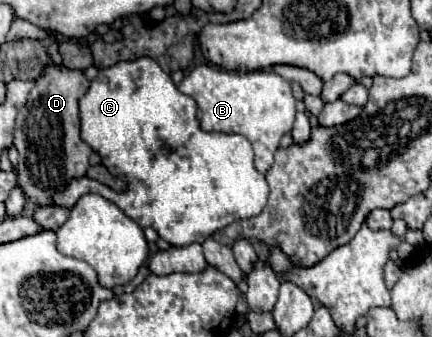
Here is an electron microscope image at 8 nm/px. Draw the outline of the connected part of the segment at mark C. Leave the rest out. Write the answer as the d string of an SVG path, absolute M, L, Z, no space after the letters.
M151 58L117 62L97 72L87 94L79 100L81 138L101 156L103 166L133 190L131 208L125 210L139 226L151 226L173 246L203 242L235 220L259 216L269 198L269 186L253 166L253 150L239 134L203 132L197 122L197 104L181 94L171 76Z

